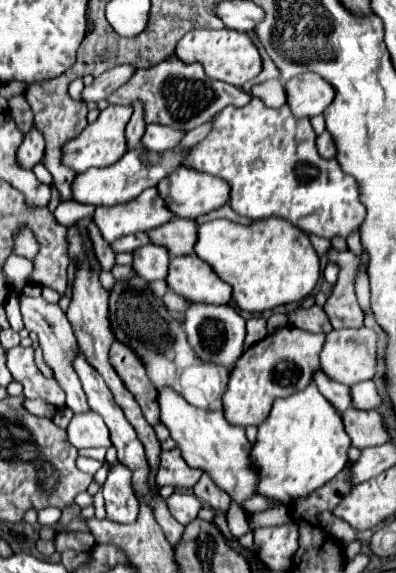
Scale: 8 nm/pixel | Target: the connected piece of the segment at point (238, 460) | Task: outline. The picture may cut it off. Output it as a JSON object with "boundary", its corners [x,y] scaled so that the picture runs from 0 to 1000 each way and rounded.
{"boundary":[[[399,679],[399,707],[404,735],[429,749],[429,763],[444,770],[465,805],[480,815],[520,822],[535,832],[535,839],[601,878],[641,864],[652,825],[631,812],[636,777],[626,773],[616,749],[586,745],[566,731],[561,717],[520,717],[485,710],[439,679]]]}

